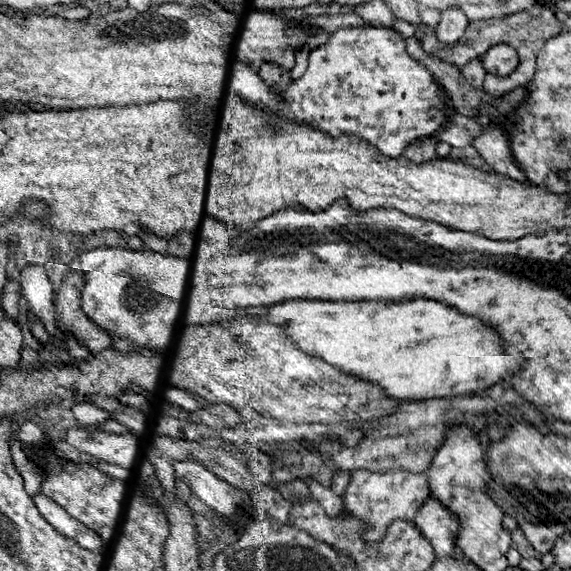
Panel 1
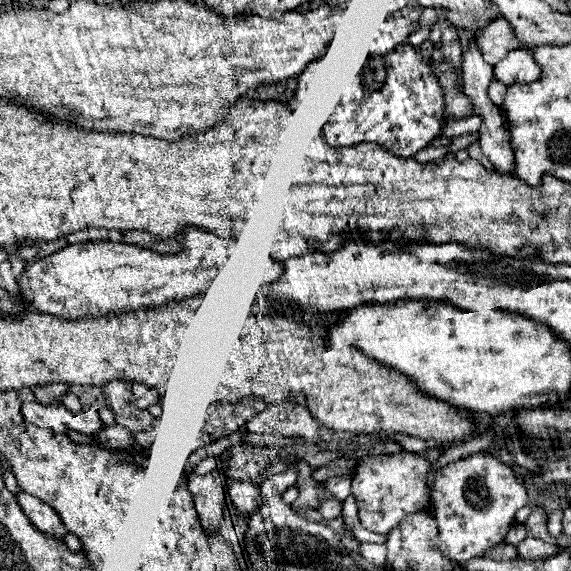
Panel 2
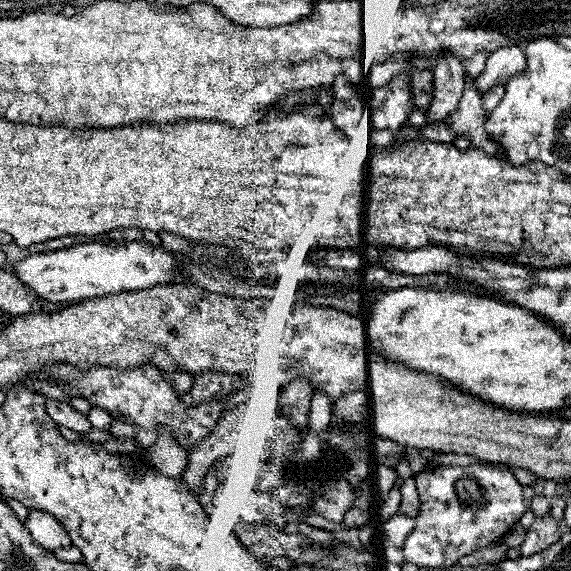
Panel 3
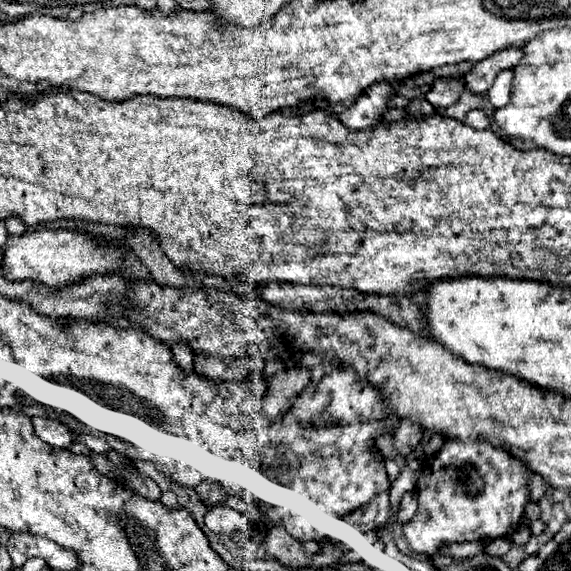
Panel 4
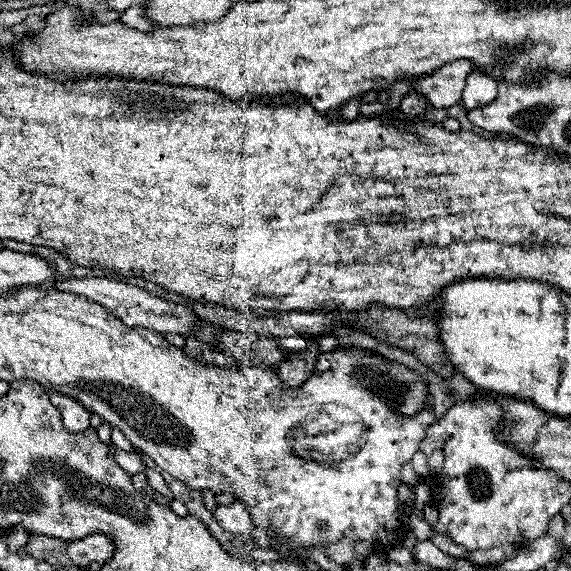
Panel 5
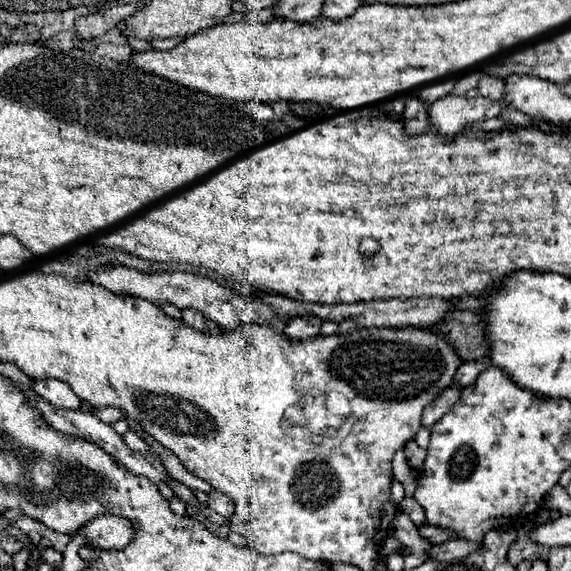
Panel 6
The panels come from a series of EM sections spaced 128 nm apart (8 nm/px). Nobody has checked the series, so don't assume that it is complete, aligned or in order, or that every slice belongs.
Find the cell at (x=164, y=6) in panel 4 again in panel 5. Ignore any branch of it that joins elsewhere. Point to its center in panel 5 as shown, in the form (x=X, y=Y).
(x=135, y=17)

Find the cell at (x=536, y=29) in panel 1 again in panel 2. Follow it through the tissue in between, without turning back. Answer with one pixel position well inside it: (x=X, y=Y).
(x=497, y=39)

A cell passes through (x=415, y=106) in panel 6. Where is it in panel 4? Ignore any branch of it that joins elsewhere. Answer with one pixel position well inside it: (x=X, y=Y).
(x=445, y=92)

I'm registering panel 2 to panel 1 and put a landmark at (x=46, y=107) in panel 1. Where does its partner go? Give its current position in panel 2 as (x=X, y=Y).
(x=29, y=101)

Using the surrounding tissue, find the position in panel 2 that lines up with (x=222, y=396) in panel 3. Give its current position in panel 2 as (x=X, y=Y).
(x=251, y=405)

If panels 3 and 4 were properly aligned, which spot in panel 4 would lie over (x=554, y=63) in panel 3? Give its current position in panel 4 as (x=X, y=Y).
(x=567, y=51)

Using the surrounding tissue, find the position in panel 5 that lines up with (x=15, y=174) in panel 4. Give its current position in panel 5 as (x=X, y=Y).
(x=0, y=201)

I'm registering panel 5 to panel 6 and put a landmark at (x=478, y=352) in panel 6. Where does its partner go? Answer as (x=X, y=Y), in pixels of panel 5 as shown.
(x=473, y=365)

